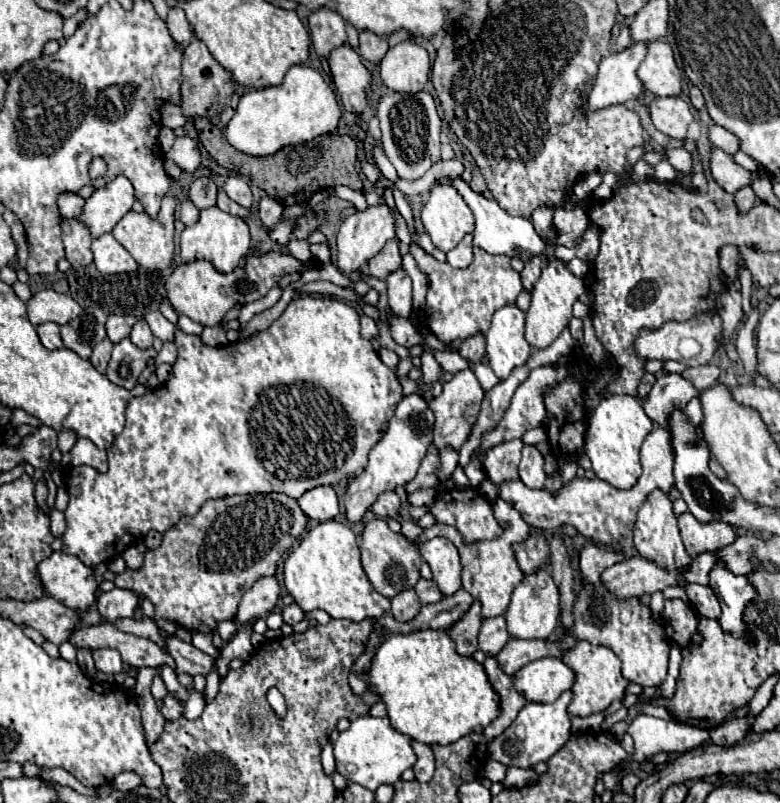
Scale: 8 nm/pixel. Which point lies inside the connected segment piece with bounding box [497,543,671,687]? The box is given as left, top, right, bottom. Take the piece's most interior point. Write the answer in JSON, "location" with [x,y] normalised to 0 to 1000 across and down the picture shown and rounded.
{"location":[804,780]}

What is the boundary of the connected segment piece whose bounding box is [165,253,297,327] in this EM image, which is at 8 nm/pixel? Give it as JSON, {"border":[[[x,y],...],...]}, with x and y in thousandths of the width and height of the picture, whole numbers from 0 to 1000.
{"border":[[[345,315],[337,320],[319,318],[319,325],[312,335],[301,335],[296,340],[281,340],[268,325],[242,325],[227,330],[222,340],[212,350],[214,372],[229,392],[240,392],[258,405],[281,405],[288,390],[306,375],[322,377],[342,367],[342,362],[360,350],[360,345],[381,337],[381,323],[376,318]]]}

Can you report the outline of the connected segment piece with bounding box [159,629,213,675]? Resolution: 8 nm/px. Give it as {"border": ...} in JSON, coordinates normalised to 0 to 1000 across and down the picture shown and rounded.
{"border":[[[204,783],[204,788],[212,798],[217,816],[224,821],[227,839],[255,841],[258,838],[258,841],[265,841],[273,833],[273,821],[265,813],[255,811],[253,806],[247,806],[240,798],[232,798],[227,791],[217,791],[209,783]]]}

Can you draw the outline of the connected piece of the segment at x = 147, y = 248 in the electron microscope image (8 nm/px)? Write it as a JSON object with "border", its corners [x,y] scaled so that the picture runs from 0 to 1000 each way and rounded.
{"border":[[[214,243],[206,253],[206,263],[199,273],[194,273],[188,265],[173,265],[165,263],[142,288],[145,295],[171,318],[171,323],[186,333],[186,335],[214,335],[222,325],[222,263],[224,263],[224,248]]]}

